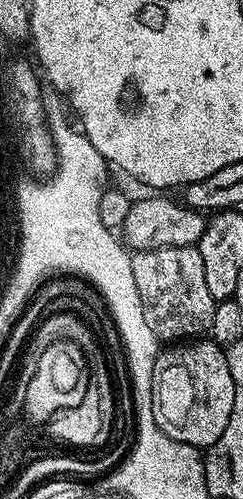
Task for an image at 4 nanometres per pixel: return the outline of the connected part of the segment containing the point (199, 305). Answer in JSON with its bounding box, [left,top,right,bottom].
[131,246,217,341]

